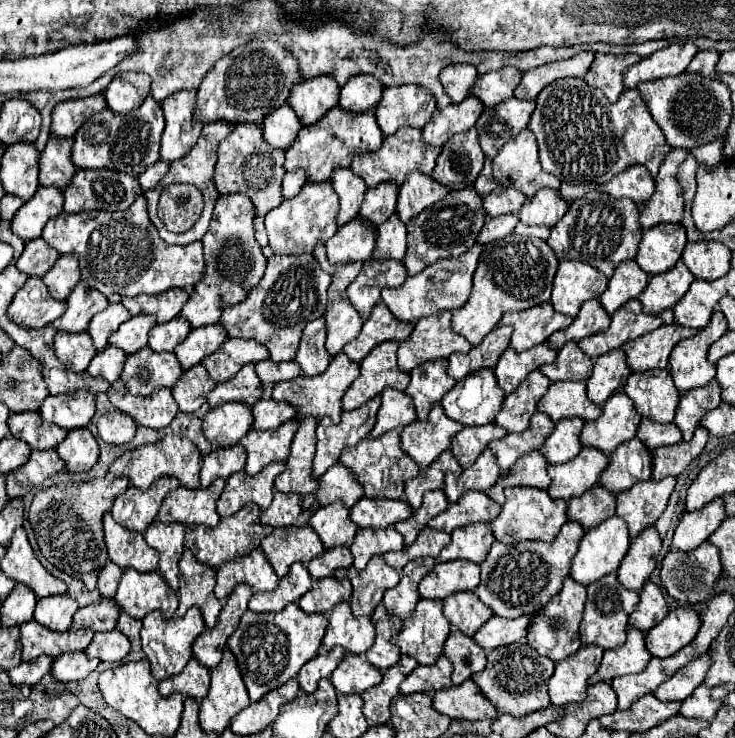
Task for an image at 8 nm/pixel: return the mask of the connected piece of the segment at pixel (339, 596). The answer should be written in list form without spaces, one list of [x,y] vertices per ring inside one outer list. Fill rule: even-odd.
[[[324,578],[314,584],[308,594],[304,594],[298,602],[300,610],[306,614],[326,614],[332,610],[332,606],[340,602],[350,602],[352,596],[352,586],[348,580],[334,580],[334,578]]]

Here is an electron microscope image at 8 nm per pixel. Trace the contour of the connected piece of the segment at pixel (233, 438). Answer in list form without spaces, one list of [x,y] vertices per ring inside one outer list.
[[[240,402],[212,408],[204,416],[204,436],[212,448],[228,448],[240,442],[252,428],[252,410]]]

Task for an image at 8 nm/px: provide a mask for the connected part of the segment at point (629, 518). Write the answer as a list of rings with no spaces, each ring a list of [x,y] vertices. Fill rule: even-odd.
[[[668,476],[660,482],[638,482],[630,490],[616,494],[616,516],[626,520],[630,538],[636,538],[644,528],[656,524],[668,504],[674,486],[676,478]]]

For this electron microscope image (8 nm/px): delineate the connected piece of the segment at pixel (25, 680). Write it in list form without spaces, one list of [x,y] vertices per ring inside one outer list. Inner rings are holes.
[[[40,656],[32,662],[22,662],[18,664],[16,668],[12,668],[8,674],[10,674],[10,680],[14,686],[34,686],[42,680],[44,674],[50,672],[50,666],[52,666],[52,658],[48,656]]]

